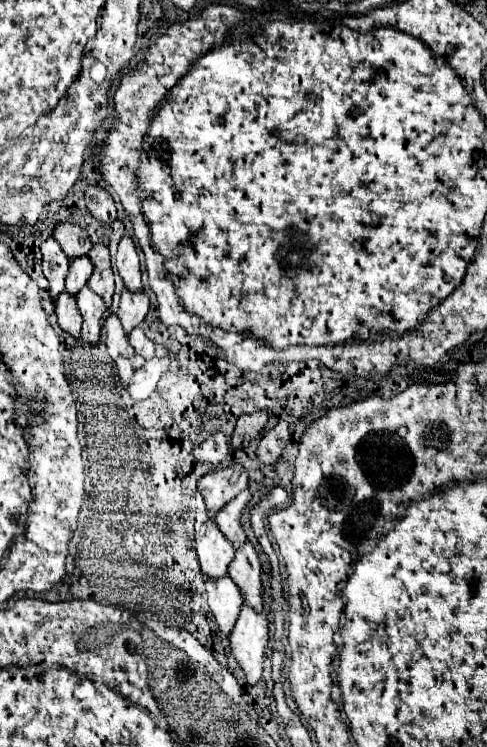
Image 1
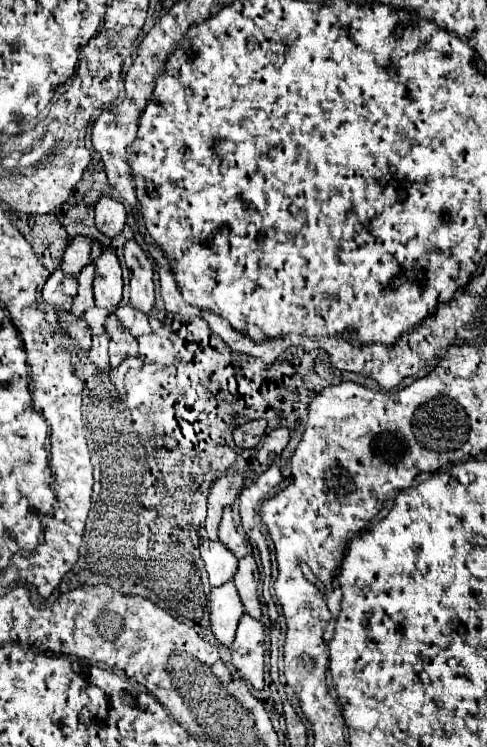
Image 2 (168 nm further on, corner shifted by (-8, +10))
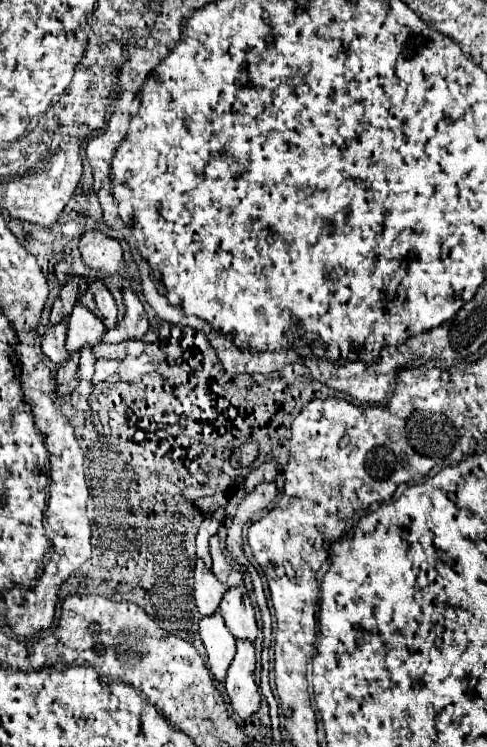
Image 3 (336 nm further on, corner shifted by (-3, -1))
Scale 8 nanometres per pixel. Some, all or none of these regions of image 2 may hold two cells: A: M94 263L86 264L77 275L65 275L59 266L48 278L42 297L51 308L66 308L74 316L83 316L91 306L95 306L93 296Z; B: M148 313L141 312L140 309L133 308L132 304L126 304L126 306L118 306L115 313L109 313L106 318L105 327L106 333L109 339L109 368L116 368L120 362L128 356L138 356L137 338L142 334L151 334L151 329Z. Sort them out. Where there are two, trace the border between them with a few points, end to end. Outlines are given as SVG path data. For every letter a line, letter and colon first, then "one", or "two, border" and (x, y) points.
A: two, border (77, 275), (76, 292), (71, 301), (71, 309)
B: two, border (115, 312), (120, 323), (136, 338)

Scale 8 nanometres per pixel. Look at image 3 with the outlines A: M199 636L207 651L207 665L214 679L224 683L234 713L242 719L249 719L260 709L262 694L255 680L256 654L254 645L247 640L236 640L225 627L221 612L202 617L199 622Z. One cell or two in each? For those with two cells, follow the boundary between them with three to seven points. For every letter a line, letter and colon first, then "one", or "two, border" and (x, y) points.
A: two, border (236, 640), (235, 652), (228, 665), (225, 682)

